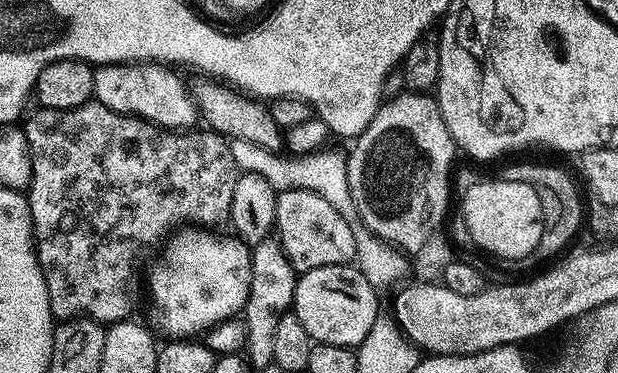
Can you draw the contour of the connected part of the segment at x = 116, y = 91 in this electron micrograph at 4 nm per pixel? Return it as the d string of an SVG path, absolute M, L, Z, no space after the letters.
M104 63L95 67L93 77L94 102L105 105L121 115L131 115L137 119L143 119L147 123L153 123L156 127L162 127L164 131L183 133L196 126L195 118L200 118L201 112L197 106L194 94L187 92L187 87L175 75L176 72L168 66L155 63Z

